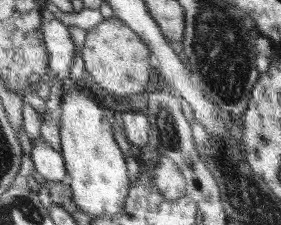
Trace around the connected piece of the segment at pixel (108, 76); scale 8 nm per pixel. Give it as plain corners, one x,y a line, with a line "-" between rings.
115,17
102,20
87,32
82,56
93,81
114,95
140,94
149,85
153,65
150,49
136,32

